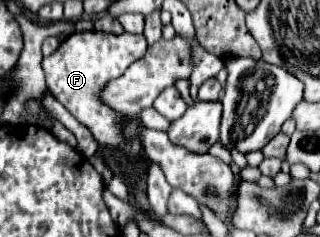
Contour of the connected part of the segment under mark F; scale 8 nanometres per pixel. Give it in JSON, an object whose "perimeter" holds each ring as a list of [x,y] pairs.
{"perimeter":[[[74,32],[70,34],[54,54],[46,56],[42,60],[42,68],[46,72],[46,86],[48,90],[52,90],[52,96],[56,96],[70,114],[74,114],[74,118],[84,124],[94,140],[98,144],[106,144],[106,146],[120,146],[124,148],[128,154],[138,154],[140,146],[138,142],[134,142],[132,146],[124,146],[122,138],[120,138],[120,128],[122,128],[122,116],[116,114],[114,110],[110,110],[108,106],[104,106],[96,96],[100,92],[100,88],[112,80],[118,78],[120,74],[124,74],[124,70],[140,60],[146,54],[146,38],[144,34],[106,34],[106,32]]]}

